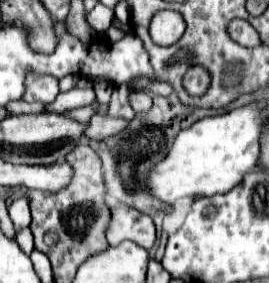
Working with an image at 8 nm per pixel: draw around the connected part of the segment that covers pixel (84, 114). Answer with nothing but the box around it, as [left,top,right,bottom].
[64,103,98,123]

